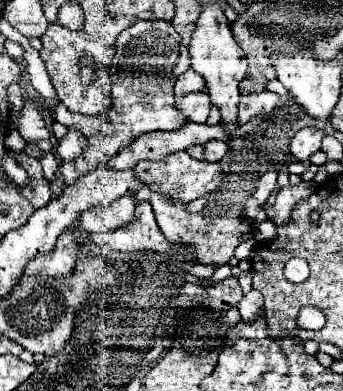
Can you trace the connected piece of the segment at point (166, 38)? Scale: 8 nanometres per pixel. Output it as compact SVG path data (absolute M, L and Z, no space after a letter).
M138 21L122 31L116 39L116 53L110 65L112 79L112 109L108 119L116 125L112 141L98 141L98 137L88 139L88 149L80 159L62 161L60 173L66 185L76 183L82 175L102 167L102 161L108 161L120 147L128 145L134 137L150 131L174 131L184 125L182 115L174 105L174 83L182 71L190 67L188 49L182 45L180 35L174 31L168 21Z

